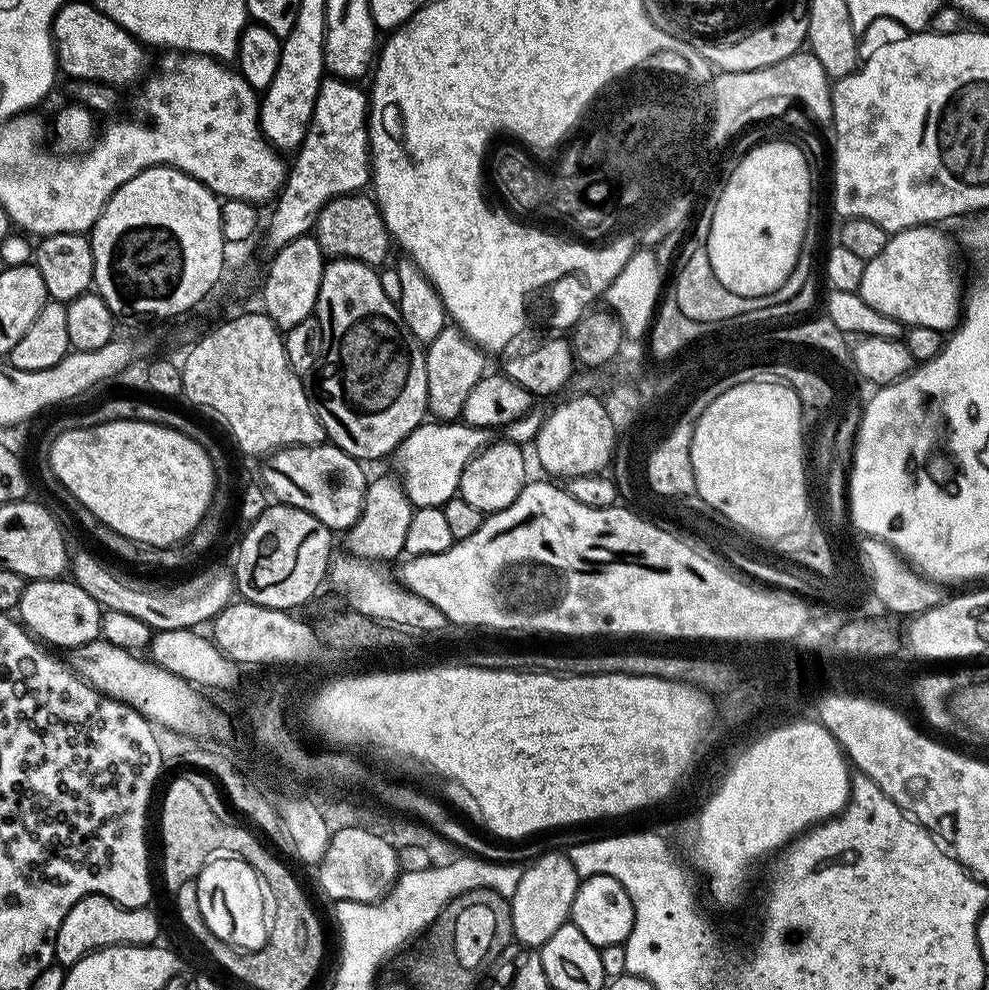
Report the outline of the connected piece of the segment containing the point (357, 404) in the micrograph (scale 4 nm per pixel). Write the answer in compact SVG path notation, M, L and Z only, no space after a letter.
M332 258L325 263L322 270L322 286L318 286L318 298L316 299L316 310L314 313L322 326L322 354L318 354L318 362L311 374L306 378L308 397L314 406L314 414L318 414L318 418L322 422L325 437L335 444L337 448L342 449L346 454L350 454L354 459L361 462L380 460L383 456L391 457L396 449L399 448L400 443L418 425L425 423L426 413L428 412L425 349L414 338L414 334L410 334L410 326L406 326L406 322L402 322L399 303L393 297L392 300L388 297L388 292L384 289L384 284L380 281L380 276L376 272L379 271L373 265L363 264L357 260Z

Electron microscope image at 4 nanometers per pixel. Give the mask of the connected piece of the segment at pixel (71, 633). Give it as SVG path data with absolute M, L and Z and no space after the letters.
M71 578L27 581L22 590L22 598L20 599L18 609L19 623L23 625L37 641L43 642L48 646L53 646L52 644L54 644L56 647L61 648L61 650L86 646L90 642L101 639L101 615L102 609L100 604L94 602L94 598L90 598L90 594L86 594L86 590L82 590L82 586L78 586L76 581Z

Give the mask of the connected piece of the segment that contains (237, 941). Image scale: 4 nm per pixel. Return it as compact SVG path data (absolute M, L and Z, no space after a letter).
M235 856L213 858L194 883L200 917L223 944L245 952L257 952L268 941L270 920L264 917L266 889L258 873L245 860Z

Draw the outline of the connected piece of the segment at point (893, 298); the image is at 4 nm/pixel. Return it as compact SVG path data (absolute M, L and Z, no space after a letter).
M919 224L917 228L907 228L901 232L893 232L888 237L882 251L874 254L864 265L860 297L866 306L874 306L882 314L890 314L890 318L899 320L905 326L930 326L930 330L951 333L962 319L962 284L960 288L960 272L956 269L956 248L952 240L943 232L943 227L930 224Z

